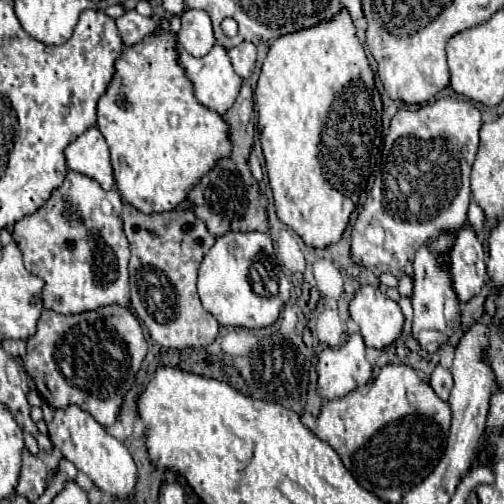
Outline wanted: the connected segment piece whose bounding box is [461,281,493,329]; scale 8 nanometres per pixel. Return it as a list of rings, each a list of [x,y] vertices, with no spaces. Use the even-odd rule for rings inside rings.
[[[490,281],[483,287],[481,293],[473,297],[469,302],[462,304],[463,309],[461,311],[461,326],[463,329],[467,329],[469,324],[474,323],[484,311],[485,298],[492,292],[492,284]]]

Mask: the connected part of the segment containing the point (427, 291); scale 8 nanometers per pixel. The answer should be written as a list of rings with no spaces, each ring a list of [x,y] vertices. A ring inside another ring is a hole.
[[[451,232],[441,234],[429,246],[421,246],[417,250],[415,260],[413,260],[413,270],[415,270],[413,272],[413,294],[411,294],[411,302],[413,302],[413,310],[415,310],[415,316],[413,316],[413,336],[417,338],[421,330],[433,330],[433,332],[437,332],[439,338],[435,342],[429,342],[425,346],[425,350],[429,350],[429,352],[435,352],[453,334],[453,328],[449,326],[449,322],[443,316],[443,306],[445,306],[445,300],[451,294],[455,294],[455,292],[451,288],[449,274],[445,272],[445,268],[441,268],[441,264],[445,262],[445,252],[451,246],[451,240],[453,240]]]

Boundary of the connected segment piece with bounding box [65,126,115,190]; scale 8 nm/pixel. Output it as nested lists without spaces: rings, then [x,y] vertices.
[[[97,126],[89,128],[77,140],[73,140],[65,148],[65,158],[67,158],[67,166],[73,172],[81,172],[97,180],[103,190],[111,190],[115,186],[109,148]]]

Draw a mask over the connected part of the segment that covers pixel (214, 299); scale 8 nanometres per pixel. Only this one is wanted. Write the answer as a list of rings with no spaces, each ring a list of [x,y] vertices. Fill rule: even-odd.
[[[227,232],[205,254],[201,268],[199,268],[197,292],[203,302],[203,308],[211,312],[221,326],[233,326],[233,328],[271,326],[277,320],[283,304],[289,300],[291,284],[283,272],[279,272],[277,296],[261,298],[253,292],[249,284],[249,270],[255,258],[261,254],[261,250],[265,250],[265,244],[269,244],[269,250],[271,250],[271,238],[263,232]]]

